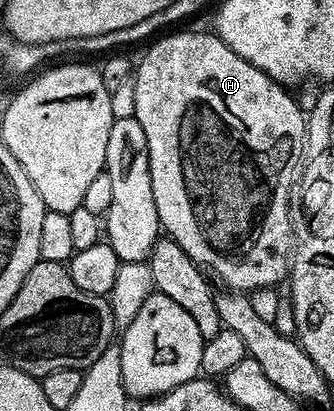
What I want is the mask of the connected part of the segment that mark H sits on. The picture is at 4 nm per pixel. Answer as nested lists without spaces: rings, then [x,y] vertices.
[[[179,31],[176,35],[164,34],[162,37],[156,38],[151,48],[143,55],[143,60],[137,63],[133,71],[133,88],[135,87],[135,111],[133,118],[139,122],[141,129],[145,129],[145,141],[149,145],[149,173],[153,181],[153,201],[157,205],[157,217],[159,218],[159,226],[170,238],[174,239],[177,245],[181,245],[181,249],[185,249],[185,253],[191,260],[206,269],[212,276],[216,275],[224,284],[226,290],[233,292],[250,293],[261,289],[262,287],[275,287],[279,282],[286,280],[289,275],[289,268],[293,258],[293,240],[291,227],[291,192],[296,185],[297,172],[300,170],[301,164],[304,162],[304,144],[307,142],[307,121],[305,118],[304,108],[300,106],[300,100],[288,88],[282,87],[279,83],[274,83],[268,75],[261,73],[261,69],[257,69],[253,65],[249,65],[249,61],[245,61],[245,57],[237,57],[237,53],[233,53],[233,49],[229,49],[229,45],[225,45],[225,41],[221,41],[218,35],[203,31]]]

